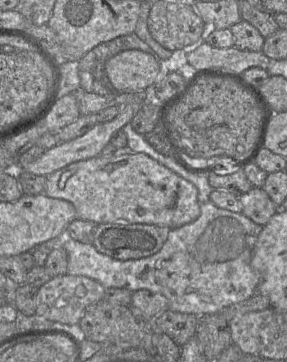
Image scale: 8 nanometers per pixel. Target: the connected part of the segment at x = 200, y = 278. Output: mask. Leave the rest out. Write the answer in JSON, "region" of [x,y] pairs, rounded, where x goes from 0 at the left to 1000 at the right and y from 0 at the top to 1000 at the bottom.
{"region":[[[732,550],[693,564],[697,594],[676,610],[592,635],[561,688],[516,710],[408,718],[300,674],[244,657],[226,641],[153,669],[167,691],[220,682],[237,702],[233,757],[300,762],[373,796],[439,796],[460,807],[512,798],[561,809],[585,826],[585,854],[679,870],[739,867],[868,826],[895,809],[902,760],[875,735],[878,693],[916,624],[882,613],[843,588],[753,569]]]}

